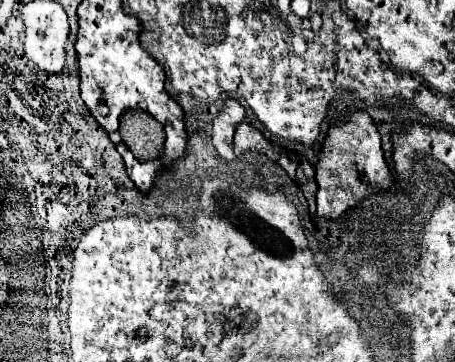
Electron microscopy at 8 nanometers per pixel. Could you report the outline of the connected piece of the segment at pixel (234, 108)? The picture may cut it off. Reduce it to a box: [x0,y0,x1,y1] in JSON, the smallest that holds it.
[213,100,245,162]

